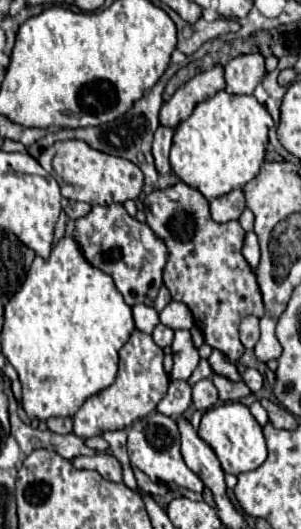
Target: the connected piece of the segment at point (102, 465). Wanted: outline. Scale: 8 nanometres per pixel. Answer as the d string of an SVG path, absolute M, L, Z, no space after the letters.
M101 452L101 454L95 454L95 456L77 456L75 460L71 460L71 464L77 470L95 470L105 480L121 482L121 464L115 456L111 456L107 452Z

